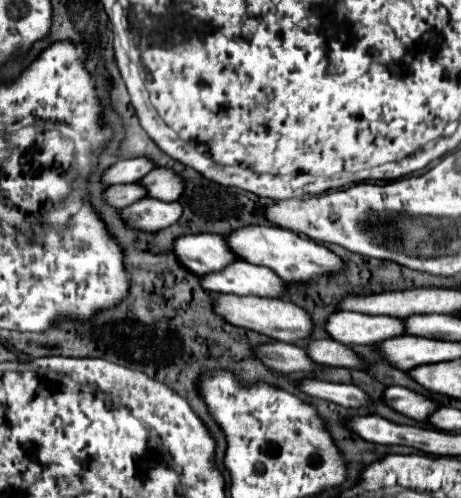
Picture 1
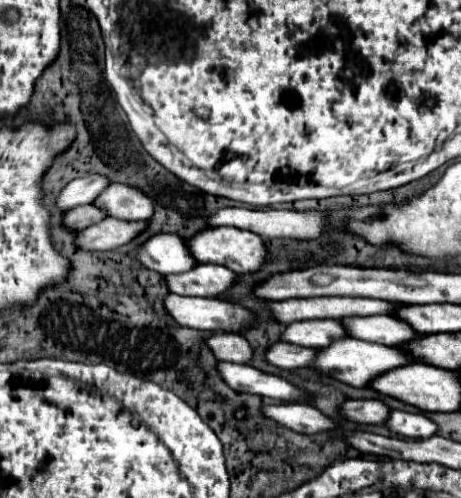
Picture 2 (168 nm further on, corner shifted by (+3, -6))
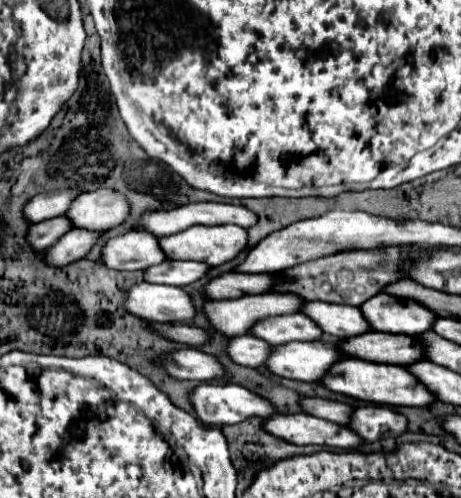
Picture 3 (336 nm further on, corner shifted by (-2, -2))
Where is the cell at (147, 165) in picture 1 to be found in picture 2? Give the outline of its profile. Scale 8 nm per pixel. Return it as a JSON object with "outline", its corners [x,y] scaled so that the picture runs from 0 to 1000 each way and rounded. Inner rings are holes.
{"outline":[[[200,349],[187,357],[165,357],[130,382],[130,390],[121,398],[121,414],[134,426],[148,426],[165,414],[195,410],[234,369],[239,369],[239,361],[226,353],[213,353],[213,349]]]}

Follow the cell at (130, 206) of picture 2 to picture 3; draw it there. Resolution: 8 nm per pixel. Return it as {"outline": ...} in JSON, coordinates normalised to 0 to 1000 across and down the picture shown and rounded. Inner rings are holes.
{"outline":[[[215,378],[176,390],[154,410],[154,422],[141,434],[154,438],[163,458],[236,462],[267,450],[280,426],[284,406],[275,402],[271,390],[241,378]]]}

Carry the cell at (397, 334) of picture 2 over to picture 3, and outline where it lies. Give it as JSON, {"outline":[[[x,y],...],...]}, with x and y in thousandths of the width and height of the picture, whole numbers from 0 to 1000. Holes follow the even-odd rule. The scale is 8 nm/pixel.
{"outline":[[[666,606],[666,614],[657,614],[653,627],[670,639],[683,639],[683,647],[701,659],[705,675],[722,683],[753,683],[809,663],[800,643],[787,635],[783,618],[774,614]]]}

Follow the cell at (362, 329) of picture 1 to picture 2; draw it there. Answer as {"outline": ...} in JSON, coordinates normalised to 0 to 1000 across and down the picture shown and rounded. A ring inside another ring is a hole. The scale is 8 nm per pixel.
{"outline":[[[655,643],[633,647],[607,671],[607,687],[659,695],[659,699],[707,699],[720,683],[751,675],[733,643]]]}

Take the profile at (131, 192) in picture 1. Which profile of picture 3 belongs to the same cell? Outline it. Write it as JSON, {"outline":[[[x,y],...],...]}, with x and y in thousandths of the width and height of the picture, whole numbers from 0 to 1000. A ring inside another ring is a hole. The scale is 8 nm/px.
{"outline":[[[119,434],[106,442],[93,442],[85,450],[72,450],[63,462],[63,486],[76,494],[76,502],[98,502],[124,486],[137,470],[145,470],[158,458],[158,446],[145,434]]]}

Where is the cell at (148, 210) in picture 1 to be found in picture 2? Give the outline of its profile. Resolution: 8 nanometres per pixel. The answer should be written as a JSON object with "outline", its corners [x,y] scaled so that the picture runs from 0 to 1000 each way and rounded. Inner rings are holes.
{"outline":[[[226,438],[221,446],[169,466],[161,490],[174,502],[252,502],[291,482],[291,474],[299,474],[317,454],[317,442],[269,446],[252,438]]]}

